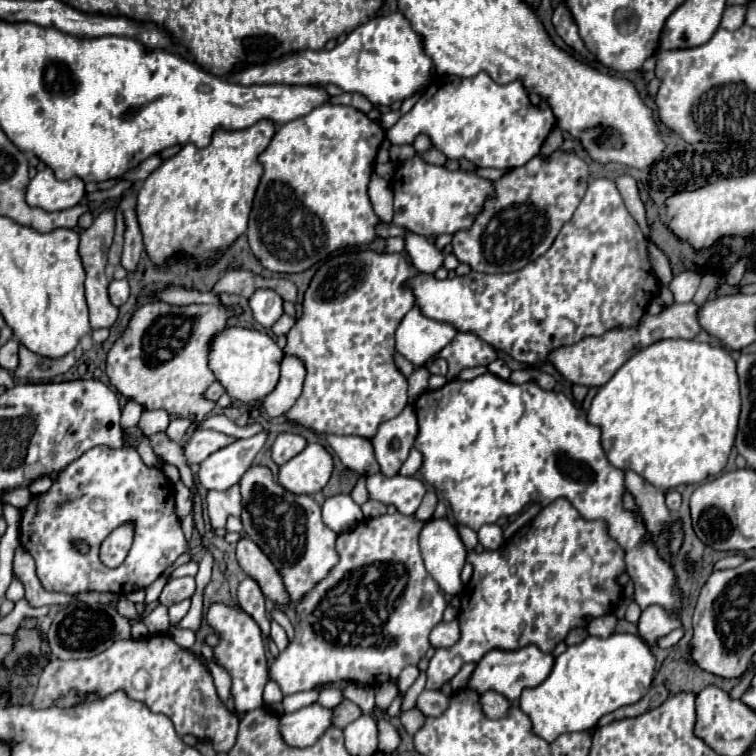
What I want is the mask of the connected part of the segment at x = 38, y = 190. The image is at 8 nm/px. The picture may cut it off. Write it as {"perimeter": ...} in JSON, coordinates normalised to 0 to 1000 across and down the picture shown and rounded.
{"perimeter":[[[60,221],[52,226],[33,250],[33,266],[38,274],[52,274],[57,279],[83,279],[102,271],[110,261],[110,239],[94,234],[78,239],[70,231],[70,224]]]}

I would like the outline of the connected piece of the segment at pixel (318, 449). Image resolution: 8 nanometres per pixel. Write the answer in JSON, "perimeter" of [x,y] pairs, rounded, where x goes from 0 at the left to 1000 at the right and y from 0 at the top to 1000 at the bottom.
{"perimeter":[[[409,586],[396,602],[372,615],[369,639],[385,652],[419,652],[440,626],[440,604],[425,586]]]}

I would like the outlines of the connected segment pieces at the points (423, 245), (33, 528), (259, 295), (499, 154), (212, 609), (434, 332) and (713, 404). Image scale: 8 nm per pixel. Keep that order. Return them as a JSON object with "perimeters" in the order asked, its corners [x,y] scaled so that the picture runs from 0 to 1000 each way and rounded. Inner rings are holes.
{"perimeters":[[[[536,306],[533,316],[536,316],[536,332],[544,340],[544,348],[549,356],[575,361],[586,351],[589,337],[578,332],[575,324],[565,313],[552,311],[546,306]]],[[[136,589],[118,594],[112,602],[107,602],[104,607],[99,607],[94,615],[89,615],[89,618],[81,623],[81,628],[78,628],[78,634],[75,634],[75,676],[54,676],[54,657],[44,657],[44,663],[38,665],[38,671],[30,673],[30,684],[28,684],[28,721],[30,721],[30,724],[41,731],[41,737],[46,739],[46,745],[49,745],[49,763],[54,766],[57,776],[60,776],[62,782],[81,782],[81,784],[91,784],[91,787],[104,784],[104,782],[144,782],[144,784],[152,784],[152,787],[168,787],[168,784],[173,784],[173,782],[192,779],[192,776],[197,776],[210,761],[216,761],[218,753],[226,750],[226,747],[234,742],[237,734],[242,734],[242,731],[250,729],[250,716],[245,713],[242,700],[239,700],[239,689],[234,687],[234,681],[231,681],[229,642],[224,642],[224,636],[218,634],[218,628],[216,628],[210,620],[197,620],[197,618],[187,610],[187,604],[184,604],[184,599],[181,599],[179,594],[147,594],[147,591],[136,591]],[[168,692],[176,694],[176,718],[173,718],[173,726],[171,726],[168,737],[163,739],[163,745],[160,745],[157,750],[144,753],[144,750],[139,750],[139,747],[134,745],[134,739],[131,739],[131,724],[134,724],[136,713],[142,713],[155,697],[168,694]],[[97,713],[112,716],[112,718],[120,724],[118,731],[112,731],[112,734],[110,734],[110,731],[102,731],[102,729],[94,724],[94,716],[97,716]]],[[[340,382],[327,401],[335,422],[351,435],[358,435],[364,425],[374,417],[374,396],[361,382]]],[[[631,97],[628,102],[620,104],[599,99],[578,99],[562,118],[557,131],[549,136],[549,142],[512,173],[512,184],[517,187],[517,192],[536,192],[546,189],[546,184],[554,176],[562,176],[570,184],[573,194],[581,197],[591,210],[620,210],[631,221],[679,224],[694,218],[700,210],[713,205],[713,197],[731,168],[734,168],[731,147],[702,139],[697,118],[689,104],[673,112],[657,112],[644,97]]],[[[279,798],[271,808],[271,824],[290,843],[290,851],[282,856],[282,872],[306,893],[306,919],[313,943],[324,946],[332,938],[348,935],[348,909],[356,901],[356,885],[343,827],[319,803],[306,803],[298,798]]],[[[546,406],[522,438],[522,462],[546,480],[549,488],[565,483],[565,478],[578,470],[599,446],[604,435],[594,427],[581,427],[554,417],[554,409]]],[[[880,448],[840,467],[787,522],[776,557],[795,567],[795,589],[806,612],[835,620],[869,647],[927,639],[956,623],[975,575],[980,544],[972,475],[956,459],[909,448]]]]}

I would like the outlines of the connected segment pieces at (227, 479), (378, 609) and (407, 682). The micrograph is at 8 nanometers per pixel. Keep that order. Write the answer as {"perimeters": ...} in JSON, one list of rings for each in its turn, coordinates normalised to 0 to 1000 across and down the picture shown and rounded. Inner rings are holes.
{"perimeters":[[[[345,570],[329,581],[311,581],[300,591],[292,591],[290,597],[279,599],[263,615],[261,639],[269,642],[271,647],[287,647],[287,649],[311,642],[319,634],[321,623],[332,618],[337,602],[351,589],[353,575],[356,575],[353,570]]],[[[501,681],[496,687],[478,689],[467,702],[446,710],[448,745],[438,753],[433,766],[422,771],[398,798],[390,800],[390,843],[358,880],[358,898],[372,909],[374,919],[388,919],[393,914],[409,914],[419,906],[435,901],[470,901],[480,906],[499,903],[525,903],[528,890],[538,880],[552,880],[565,864],[567,837],[583,824],[591,795],[562,755],[560,737],[554,729],[554,705],[562,689],[552,689],[549,681]],[[512,766],[512,790],[504,790],[504,771]]],[[[538,882],[533,890],[530,890],[530,901],[528,901],[528,911],[530,914],[538,914],[544,906],[546,906],[546,901],[549,901],[549,896],[552,896],[552,885],[549,882]]]]}

